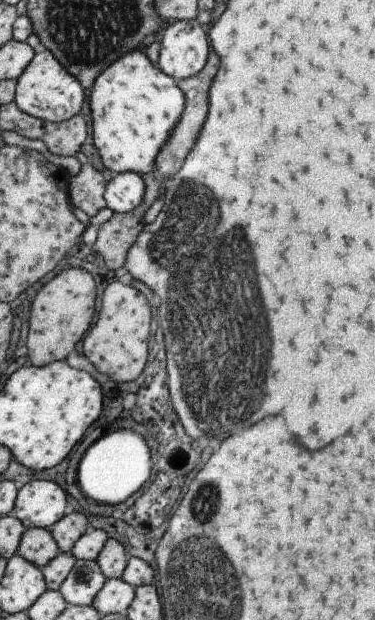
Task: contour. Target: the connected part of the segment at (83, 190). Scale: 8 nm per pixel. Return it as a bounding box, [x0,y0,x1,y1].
[68,164,106,217]

